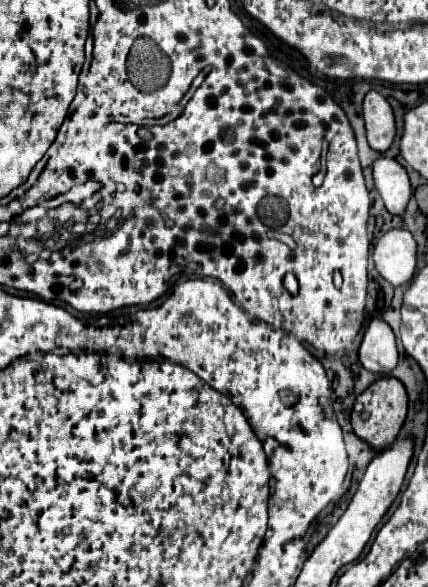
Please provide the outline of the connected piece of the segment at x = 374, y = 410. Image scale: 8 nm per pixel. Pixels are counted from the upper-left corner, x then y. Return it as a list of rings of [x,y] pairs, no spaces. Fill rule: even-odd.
[[[380,378],[376,380],[370,388],[366,388],[354,402],[352,408],[352,428],[354,434],[364,440],[366,444],[370,444],[376,452],[386,450],[386,446],[392,446],[392,442],[396,440],[404,418],[406,418],[406,408],[408,406],[408,398],[406,398],[406,390],[404,386],[396,380],[396,378]]]

